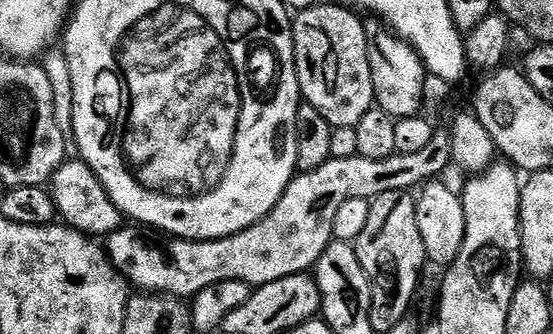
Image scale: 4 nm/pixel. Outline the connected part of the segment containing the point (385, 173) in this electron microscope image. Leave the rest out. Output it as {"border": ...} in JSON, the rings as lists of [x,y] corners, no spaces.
{"border":[[[439,128],[433,140],[429,140],[429,148],[421,152],[396,152],[385,160],[369,160],[358,156],[349,160],[330,158],[313,172],[296,173],[275,207],[261,220],[257,220],[257,224],[236,234],[212,238],[210,242],[164,240],[153,236],[150,229],[123,224],[106,235],[105,251],[111,265],[128,283],[136,291],[148,295],[171,295],[187,300],[225,280],[237,280],[258,288],[273,284],[273,280],[281,280],[285,276],[308,273],[314,268],[327,245],[335,238],[333,220],[337,220],[337,212],[345,200],[370,200],[385,192],[414,191],[424,183],[438,179],[442,170],[447,165],[450,167],[452,162],[450,133]]]}

